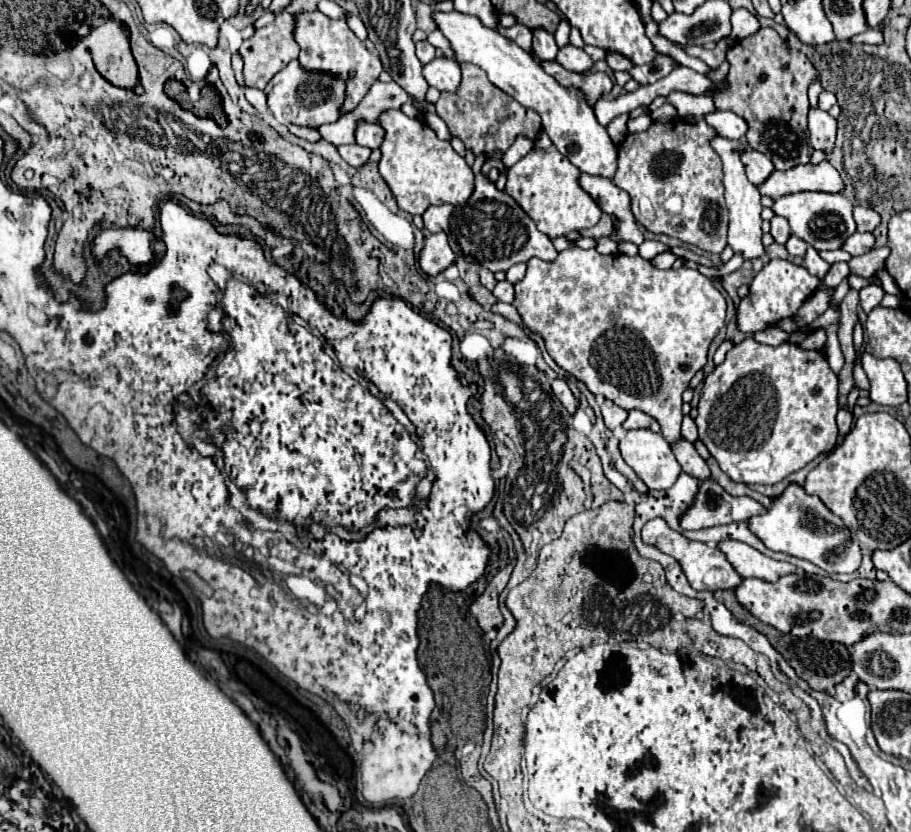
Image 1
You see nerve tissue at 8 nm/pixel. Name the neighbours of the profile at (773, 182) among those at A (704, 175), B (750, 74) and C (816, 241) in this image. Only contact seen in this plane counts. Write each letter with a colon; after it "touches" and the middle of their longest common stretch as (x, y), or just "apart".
A: apart
B: touches (792, 167)
C: touches (808, 190)

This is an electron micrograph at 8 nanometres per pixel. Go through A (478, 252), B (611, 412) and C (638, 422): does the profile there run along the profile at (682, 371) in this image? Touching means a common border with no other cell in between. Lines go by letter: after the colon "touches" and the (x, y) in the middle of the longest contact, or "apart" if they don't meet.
A: touches (542, 259)
B: touches (617, 404)
C: touches (649, 415)

